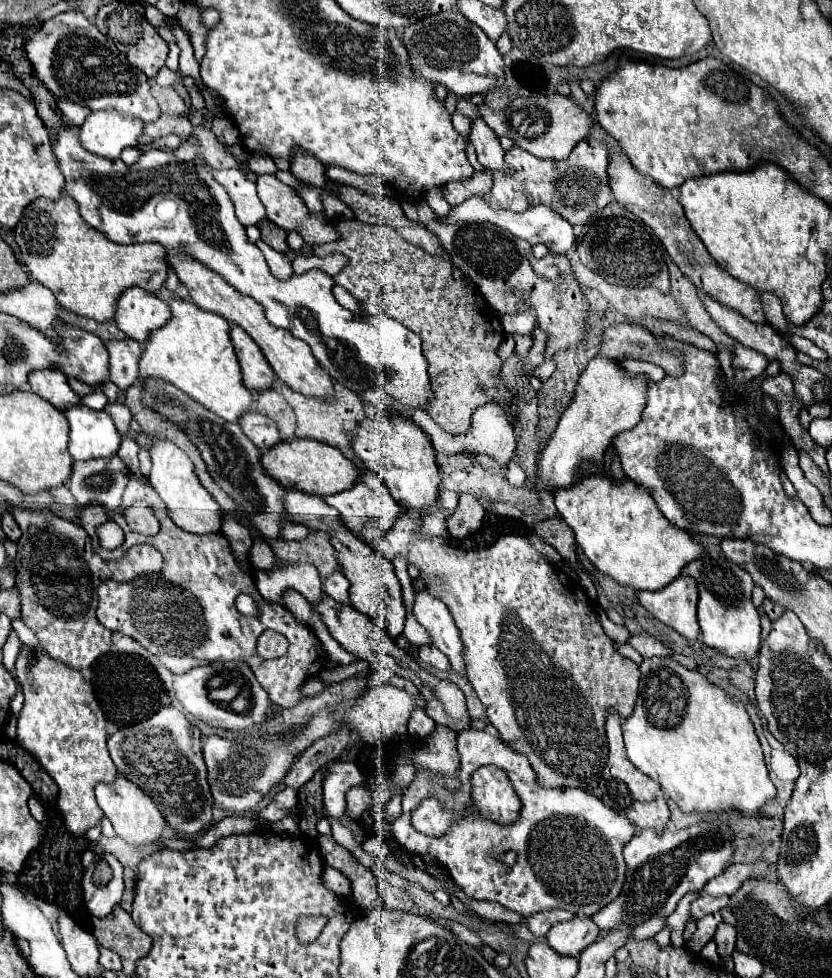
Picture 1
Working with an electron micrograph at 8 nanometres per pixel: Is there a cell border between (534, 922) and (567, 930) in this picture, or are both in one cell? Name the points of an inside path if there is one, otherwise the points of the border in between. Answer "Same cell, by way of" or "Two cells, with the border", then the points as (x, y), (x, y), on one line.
Two cells, with the border (545, 940), (548, 931), (554, 925), (556, 925), (556, 923), (562, 923), (562, 921), (573, 919), (575, 916)

